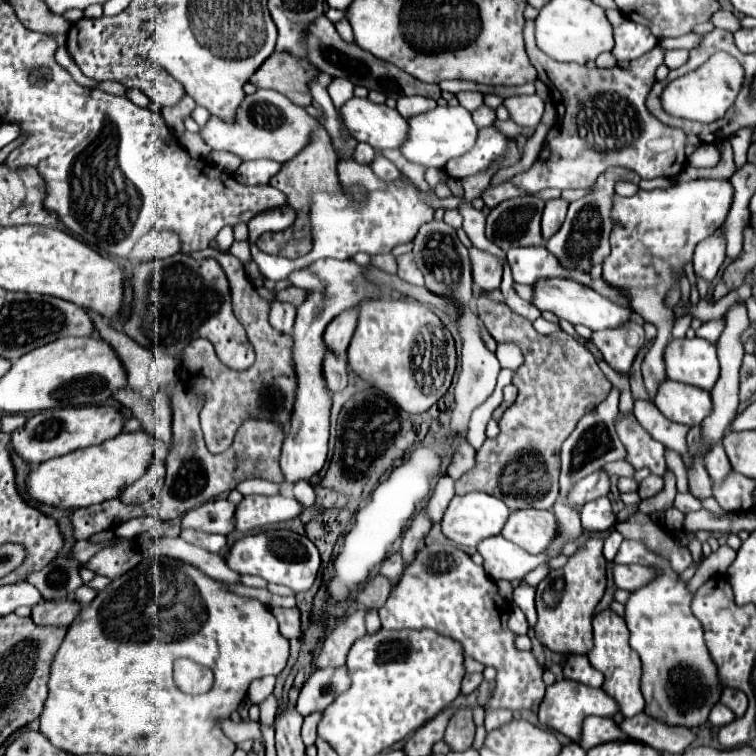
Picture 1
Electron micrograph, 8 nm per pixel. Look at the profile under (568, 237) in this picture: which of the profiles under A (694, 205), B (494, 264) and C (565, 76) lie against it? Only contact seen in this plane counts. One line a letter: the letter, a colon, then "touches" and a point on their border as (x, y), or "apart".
A: touches (612, 229)
B: apart
C: touches (594, 181)

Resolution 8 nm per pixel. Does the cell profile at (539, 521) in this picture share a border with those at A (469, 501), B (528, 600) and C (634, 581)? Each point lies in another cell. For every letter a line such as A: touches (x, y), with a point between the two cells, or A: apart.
A: touches (506, 521)
B: apart
C: apart

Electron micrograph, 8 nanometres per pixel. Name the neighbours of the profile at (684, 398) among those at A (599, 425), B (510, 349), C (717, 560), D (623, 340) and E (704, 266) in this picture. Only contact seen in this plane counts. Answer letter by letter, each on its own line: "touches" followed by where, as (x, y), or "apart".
A: apart
B: apart
C: apart
D: apart
E: apart

